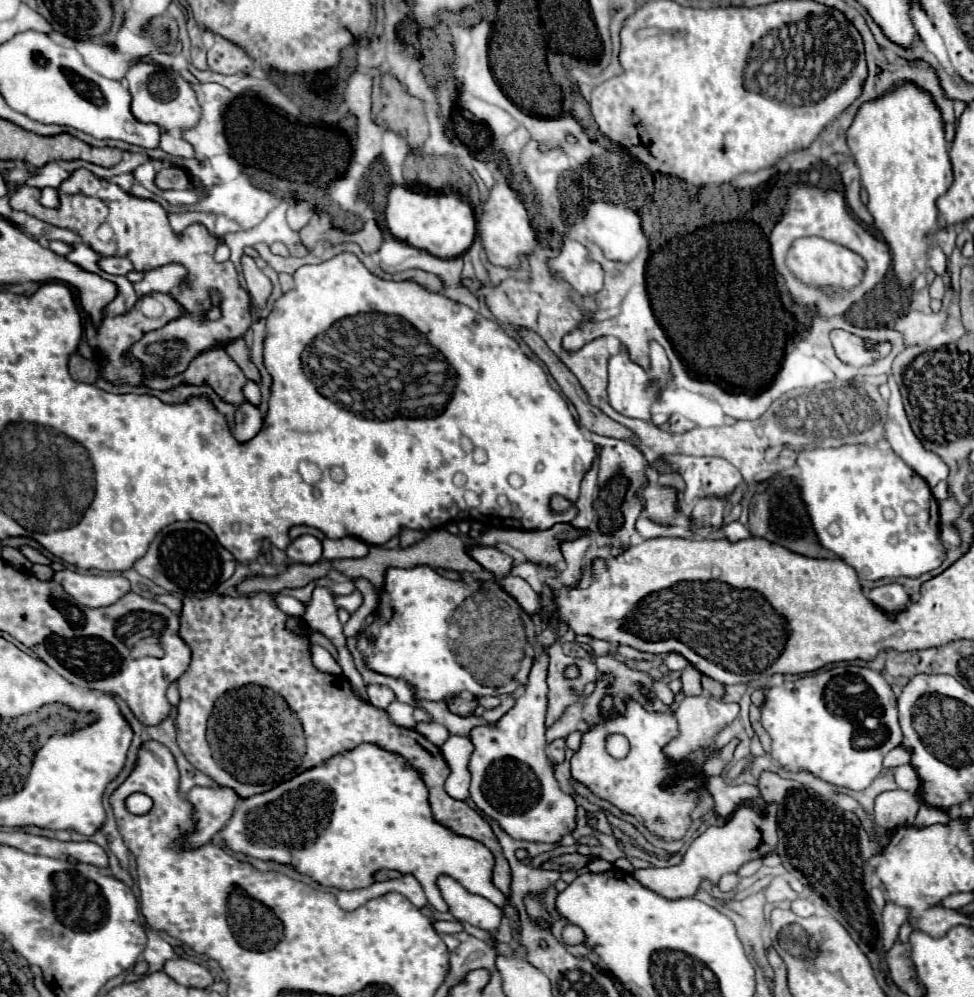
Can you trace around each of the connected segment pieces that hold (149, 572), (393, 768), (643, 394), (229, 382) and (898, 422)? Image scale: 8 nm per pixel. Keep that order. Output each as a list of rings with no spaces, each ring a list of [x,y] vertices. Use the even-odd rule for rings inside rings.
[[[187,521],[165,527],[155,537],[149,551],[139,561],[135,561],[133,567],[139,575],[147,577],[149,581],[163,587],[171,595],[205,599],[233,575],[235,563],[237,563],[235,557],[217,543],[213,531],[207,525]]]
[[[359,745],[357,749],[335,755],[325,761],[325,765],[313,767],[267,793],[243,799],[227,827],[221,831],[221,837],[227,847],[237,853],[293,865],[299,873],[313,877],[325,887],[347,891],[361,889],[373,883],[375,871],[395,869],[399,873],[415,875],[415,879],[423,885],[429,903],[437,911],[449,911],[449,905],[435,885],[437,877],[445,873],[459,881],[469,893],[489,899],[499,909],[505,907],[505,895],[491,883],[491,867],[495,865],[491,851],[487,851],[481,843],[455,835],[453,831],[447,831],[447,827],[435,823],[421,775],[409,767],[403,757],[387,753],[377,745]]]
[[[651,343],[651,369],[645,371],[637,363],[631,363],[627,351],[619,351],[609,359],[609,385],[607,385],[607,395],[609,395],[609,405],[631,419],[643,419],[649,421],[649,409],[653,403],[659,401],[659,389],[667,383],[669,379],[669,361],[665,357],[665,351],[659,343]]]
[[[223,347],[209,349],[201,355],[197,355],[189,369],[173,379],[163,379],[163,377],[153,377],[151,389],[157,391],[169,391],[177,387],[179,383],[187,385],[211,385],[213,391],[225,401],[235,407],[245,401],[243,397],[243,385],[247,377],[243,375],[241,367],[225,353]]]
[[[889,379],[889,389],[891,389],[891,399],[889,399],[889,411],[885,423],[887,443],[913,471],[917,471],[931,487],[935,487],[939,481],[947,479],[949,467],[939,459],[939,455],[927,451],[921,445],[921,441],[915,437],[903,409],[899,387],[893,379]]]

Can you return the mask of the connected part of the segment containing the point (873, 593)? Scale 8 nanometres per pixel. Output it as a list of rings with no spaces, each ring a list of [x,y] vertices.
[[[897,583],[875,587],[867,593],[867,599],[879,607],[879,611],[887,613],[889,617],[895,617],[899,611],[905,611],[909,607],[909,597],[905,589]]]

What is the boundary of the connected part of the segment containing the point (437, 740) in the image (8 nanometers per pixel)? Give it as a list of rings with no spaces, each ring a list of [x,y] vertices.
[[[419,723],[415,729],[421,735],[425,735],[431,743],[435,743],[437,747],[441,747],[447,741],[447,737],[449,737],[447,729],[443,725],[439,725],[439,723]]]

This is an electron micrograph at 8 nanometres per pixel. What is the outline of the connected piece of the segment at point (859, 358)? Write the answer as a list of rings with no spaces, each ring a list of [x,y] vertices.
[[[833,331],[831,333],[831,341],[833,341],[833,347],[837,351],[837,355],[845,361],[845,363],[851,363],[851,365],[867,365],[879,357],[885,357],[889,353],[889,343],[883,343],[883,345],[877,345],[873,351],[865,351],[861,339],[845,333],[845,331]]]

